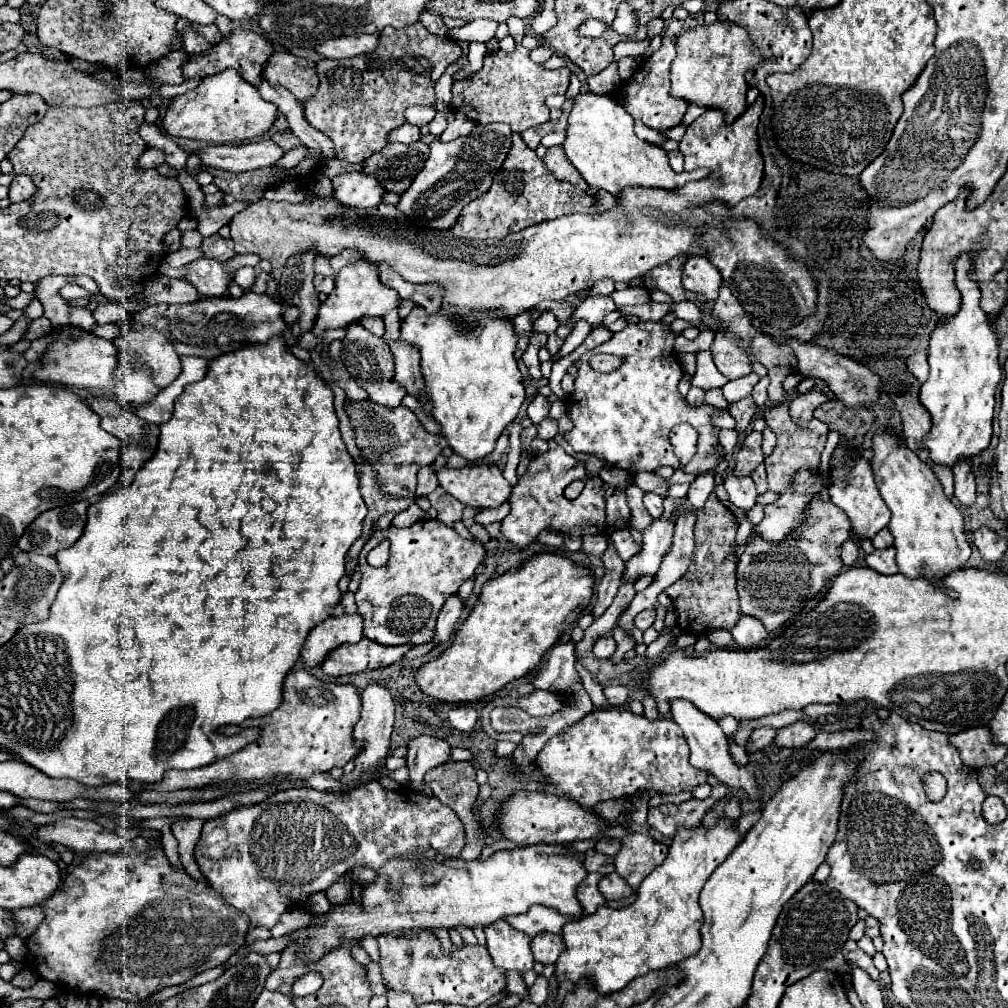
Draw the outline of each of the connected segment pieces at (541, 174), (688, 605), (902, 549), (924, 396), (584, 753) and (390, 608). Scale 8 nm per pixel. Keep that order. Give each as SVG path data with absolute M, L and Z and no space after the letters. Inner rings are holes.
M518 133L512 137L510 153L502 169L494 175L490 189L472 199L460 213L456 225L450 229L456 237L466 239L502 239L508 233L522 231L530 225L550 221L570 213L598 213L594 209L594 197L568 181L558 181L542 163L542 159L522 141Z
M710 493L704 509L694 509L690 507L688 499L682 499L680 505L674 507L672 517L680 517L680 513L694 513L696 515L696 527L694 527L694 537L696 537L696 551L690 569L686 571L684 577L680 577L676 583L672 583L664 593L672 599L676 617L678 617L678 629L682 633L700 637L706 635L708 631L714 629L724 629L730 631L738 619L742 617L740 607L738 607L738 593L736 593L736 531L738 531L738 521L734 513L722 505L716 497L716 493Z
M886 427L876 429L872 439L872 469L882 499L892 511L888 523L894 535L896 561L900 573L906 577L944 577L954 569L966 565L970 557L970 543L964 533L964 521L958 507L944 495L940 481L932 473L930 465L902 443L902 439Z
M966 253L958 255L958 259L954 259L954 269L962 305L956 315L944 319L932 331L928 345L930 377L920 389L920 403L932 415L932 429L924 437L924 447L930 451L932 461L950 467L956 459L972 457L990 445L994 395L1002 381L998 363L1000 339L990 317L980 309L980 287L970 279L972 257Z
M614 707L610 711L592 711L584 719L574 725L562 729L558 735L548 739L544 749L536 757L536 765L542 769L548 783L556 787L560 795L572 795L580 805L594 807L600 801L614 797L630 797L636 791L658 791L658 793L680 793L692 791L696 785L708 781L706 771L692 769L688 761L688 743L682 737L678 741L678 727L672 719L646 719L644 715L636 715L622 707Z
M416 521L414 525L406 529L390 527L384 533L376 533L360 551L360 569L362 569L362 581L356 591L356 605L358 613L364 617L364 635L380 645L420 645L434 639L434 625L438 619L438 613L442 609L442 603L452 591L458 591L458 587L476 573L478 565L482 563L486 551L480 543L472 543L468 539L462 539L452 527L442 525L440 521ZM384 537L390 539L390 559L384 567L372 567L366 563L366 555L372 547L376 547Z

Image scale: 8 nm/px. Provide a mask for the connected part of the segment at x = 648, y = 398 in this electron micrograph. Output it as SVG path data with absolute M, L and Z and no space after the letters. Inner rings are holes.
M638 321L634 325L628 325L622 331L614 333L610 341L594 347L592 351L586 351L580 357L580 369L578 369L578 377L574 381L574 391L566 399L568 417L572 419L574 427L568 433L564 433L564 439L574 447L574 451L592 453L594 457L598 457L606 465L624 469L628 473L630 473L630 469L634 469L634 475L642 473L642 471L656 471L662 465L670 465L674 469L682 469L684 473L692 473L692 475L704 475L704 473L716 469L716 465L720 463L720 457L714 457L714 449L718 449L720 429L714 429L714 423L710 421L710 417L714 413L718 413L718 407L712 407L706 403L700 407L694 407L678 393L678 383L684 371L680 367L678 355L674 353L674 347L672 347L674 337L676 335L670 333L670 327L664 327L660 323L650 323L650 321L648 323ZM596 353L620 355L620 357L624 357L624 363L612 373L590 371L590 357ZM682 421L690 423L700 435L698 437L698 453L692 457L692 461L688 465L682 465L676 459L676 455L672 453L672 447L668 443L670 429Z

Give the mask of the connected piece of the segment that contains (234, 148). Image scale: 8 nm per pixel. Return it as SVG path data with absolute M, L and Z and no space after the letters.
M258 141L246 145L208 145L196 151L200 165L224 171L252 171L274 165L284 151L272 141Z

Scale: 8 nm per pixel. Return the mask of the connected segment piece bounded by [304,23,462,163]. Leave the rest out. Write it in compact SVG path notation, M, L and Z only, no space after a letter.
M414 23L402 29L386 27L380 33L378 47L374 53L358 55L354 59L322 59L316 63L320 87L318 93L306 101L304 113L308 113L310 125L314 125L318 131L326 133L330 141L334 143L336 157L346 159L350 163L362 163L366 157L370 157L374 151L382 149L386 145L386 135L400 127L404 119L404 111L410 105L434 105L434 83L440 79L444 69L454 63L460 57L462 49L456 41L450 41L446 37L430 33L422 23Z

